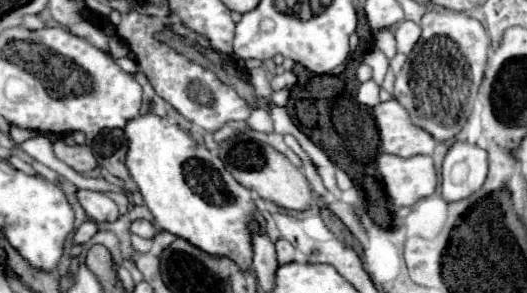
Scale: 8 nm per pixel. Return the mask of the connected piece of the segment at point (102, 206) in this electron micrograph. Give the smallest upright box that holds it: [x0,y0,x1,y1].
[75,188,119,222]

